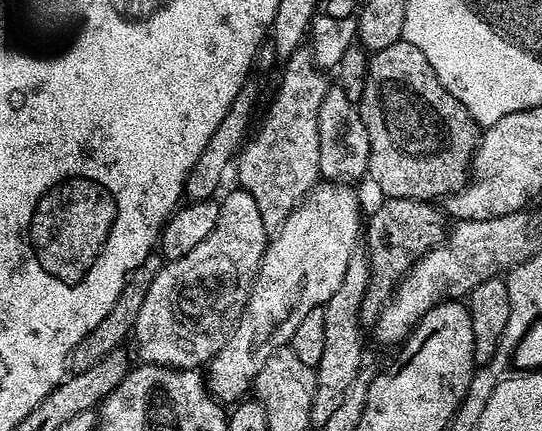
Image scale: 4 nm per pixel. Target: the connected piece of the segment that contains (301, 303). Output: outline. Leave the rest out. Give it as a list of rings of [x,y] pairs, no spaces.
[[[320,182],[307,193],[303,203],[294,208],[285,218],[285,222],[270,237],[267,249],[263,252],[263,261],[255,284],[251,287],[251,296],[243,311],[243,317],[235,328],[235,333],[221,346],[221,350],[209,365],[205,379],[209,391],[216,400],[231,406],[244,399],[252,391],[257,374],[265,362],[279,348],[290,345],[293,330],[301,326],[301,318],[309,314],[309,310],[322,308],[329,298],[333,298],[333,290],[341,286],[341,278],[345,278],[345,266],[349,266],[351,257],[356,255],[355,243],[361,240],[361,216],[359,220],[359,200],[355,197],[354,187],[343,182]]]

